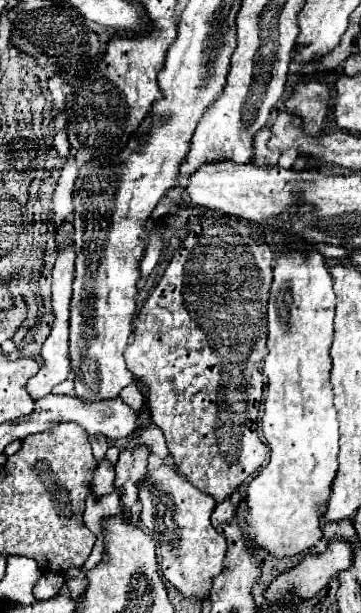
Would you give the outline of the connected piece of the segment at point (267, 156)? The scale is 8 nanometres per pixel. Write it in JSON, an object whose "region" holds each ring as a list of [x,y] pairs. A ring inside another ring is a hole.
{"region":[[[264,127],[260,133],[256,133],[254,137],[254,165],[264,165],[264,163],[278,163],[280,151],[270,151],[266,147],[266,141],[270,139],[270,129]]]}

